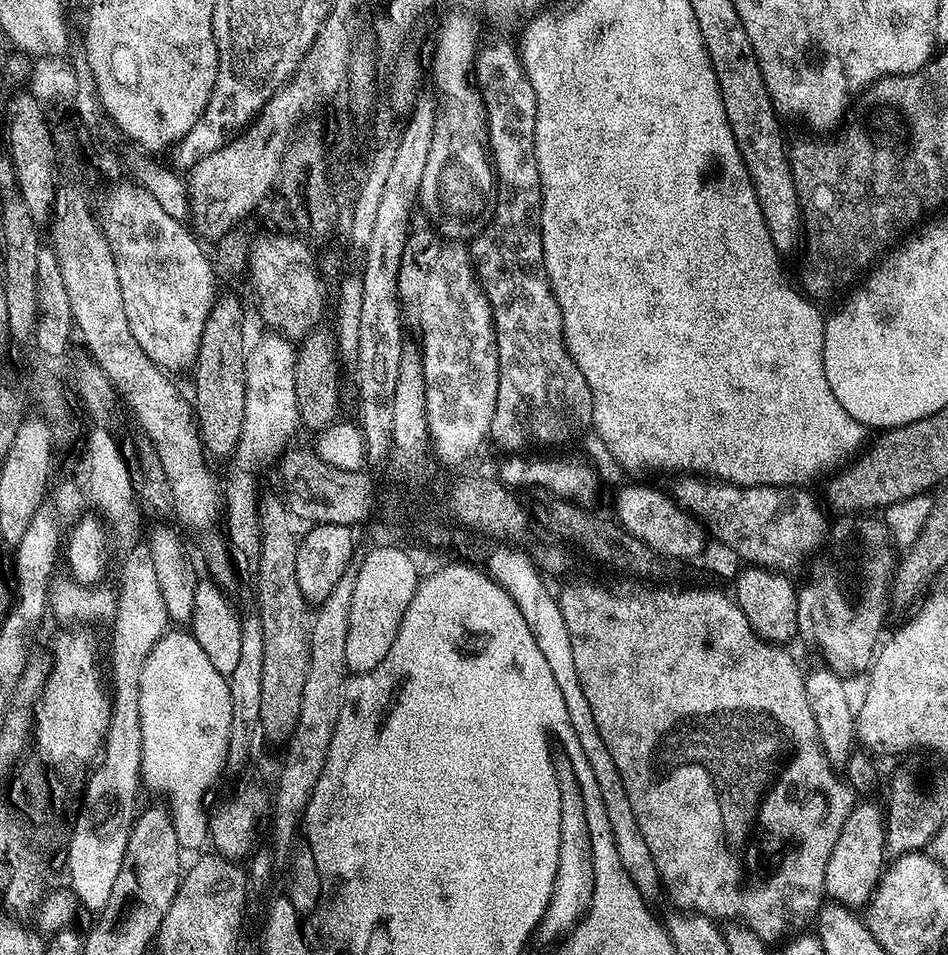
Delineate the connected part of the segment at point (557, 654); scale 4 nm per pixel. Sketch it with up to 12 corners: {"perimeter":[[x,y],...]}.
{"perimeter":[[522,553],[494,574],[513,594],[554,673],[573,741],[588,740],[580,684],[560,605]]}

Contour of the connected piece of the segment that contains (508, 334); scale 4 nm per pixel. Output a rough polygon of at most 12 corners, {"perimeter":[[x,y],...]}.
{"perimeter":[[488,226],[487,455],[568,440],[592,395],[564,351],[548,237]]}

